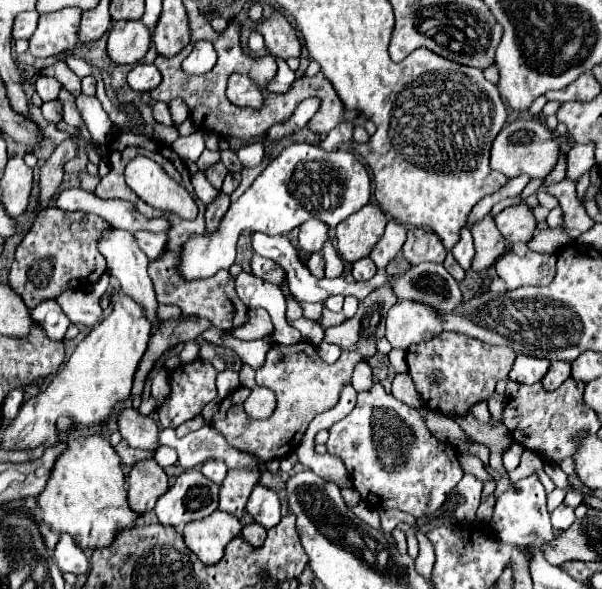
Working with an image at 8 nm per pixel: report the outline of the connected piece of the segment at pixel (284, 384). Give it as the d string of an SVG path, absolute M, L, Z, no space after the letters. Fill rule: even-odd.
M304 341L300 343L302 343L300 347L276 343L268 351L264 367L256 371L256 383L272 389L278 399L278 405L268 419L262 419L262 421L250 419L246 411L242 409L240 401L236 403L236 395L220 403L220 411L212 419L212 427L218 429L232 447L252 451L260 459L282 459L284 455L294 453L308 423L318 413L324 413L326 409L332 409L338 403L338 393L342 393L342 385L352 383L354 367L360 361L366 361L364 357L360 357L360 353L344 351L334 365L328 365L318 357L318 353L308 357L302 351L306 343ZM288 389L290 389L290 403L288 403Z

